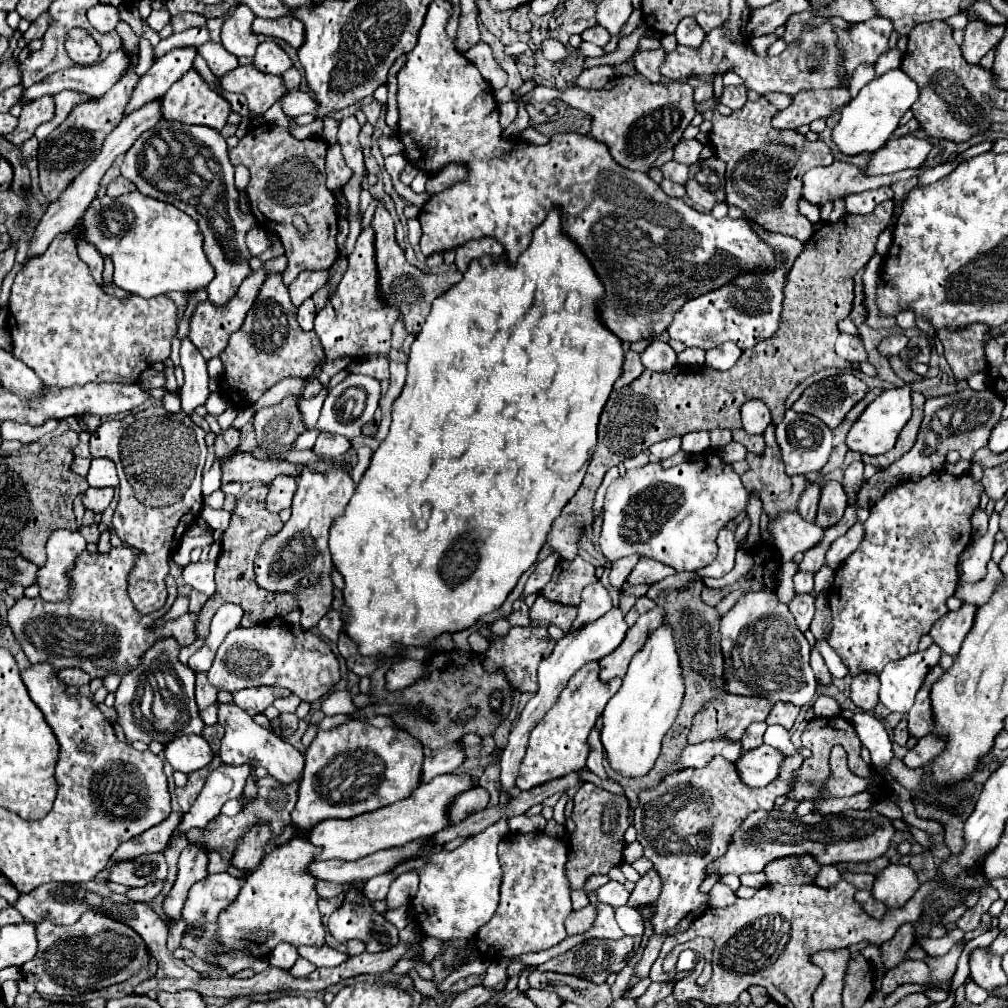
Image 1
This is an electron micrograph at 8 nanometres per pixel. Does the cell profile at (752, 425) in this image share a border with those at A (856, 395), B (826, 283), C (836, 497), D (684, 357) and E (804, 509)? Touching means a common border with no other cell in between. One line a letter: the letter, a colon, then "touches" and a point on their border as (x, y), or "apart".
A: apart
B: touches (763, 403)
C: apart
D: apart
E: apart

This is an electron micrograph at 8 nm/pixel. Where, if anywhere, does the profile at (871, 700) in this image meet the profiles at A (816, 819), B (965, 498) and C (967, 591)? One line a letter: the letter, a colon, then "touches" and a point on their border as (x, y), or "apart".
A: apart
B: touches (865, 672)
C: apart

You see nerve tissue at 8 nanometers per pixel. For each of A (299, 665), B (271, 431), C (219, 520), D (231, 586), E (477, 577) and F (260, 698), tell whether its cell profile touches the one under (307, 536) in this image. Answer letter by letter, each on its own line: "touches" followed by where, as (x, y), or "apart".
A: touches (304, 627)
B: apart
C: apart
D: touches (254, 573)
E: touches (331, 524)
F: apart

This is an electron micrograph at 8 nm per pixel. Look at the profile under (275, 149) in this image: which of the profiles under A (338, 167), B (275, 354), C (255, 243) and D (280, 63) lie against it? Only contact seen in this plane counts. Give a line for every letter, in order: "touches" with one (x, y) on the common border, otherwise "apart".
A: touches (325, 171)
B: touches (282, 281)
C: touches (263, 227)
D: apart

